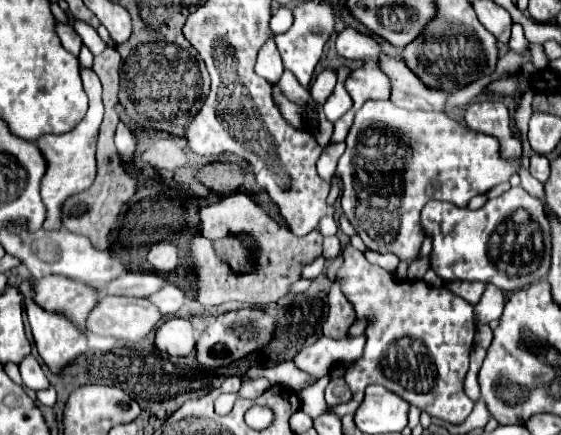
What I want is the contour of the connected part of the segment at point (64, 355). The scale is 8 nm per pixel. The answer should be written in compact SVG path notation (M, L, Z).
M23 283L21 291L27 297L27 317L29 317L29 325L31 325L33 343L35 343L41 359L45 361L45 365L51 369L51 373L61 375L71 361L75 361L77 357L87 353L87 337L71 321L65 321L65 317L57 317L55 313L45 313L39 305L35 305L31 299L33 291L31 291L29 283Z

